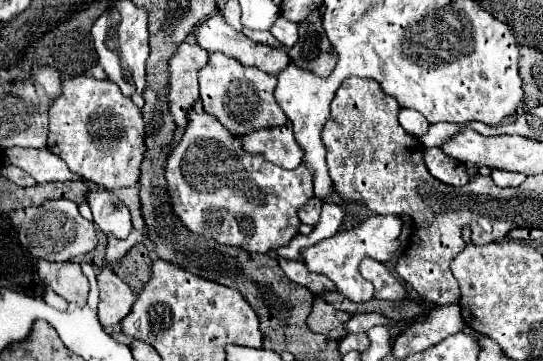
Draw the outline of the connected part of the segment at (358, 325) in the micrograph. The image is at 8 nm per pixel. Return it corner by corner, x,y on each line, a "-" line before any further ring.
361,313
361,315
353,315
347,325
345,325
345,331
347,335
351,333
367,333
371,327
375,325
383,325
386,327
393,326
396,322
392,319
383,317
379,313

